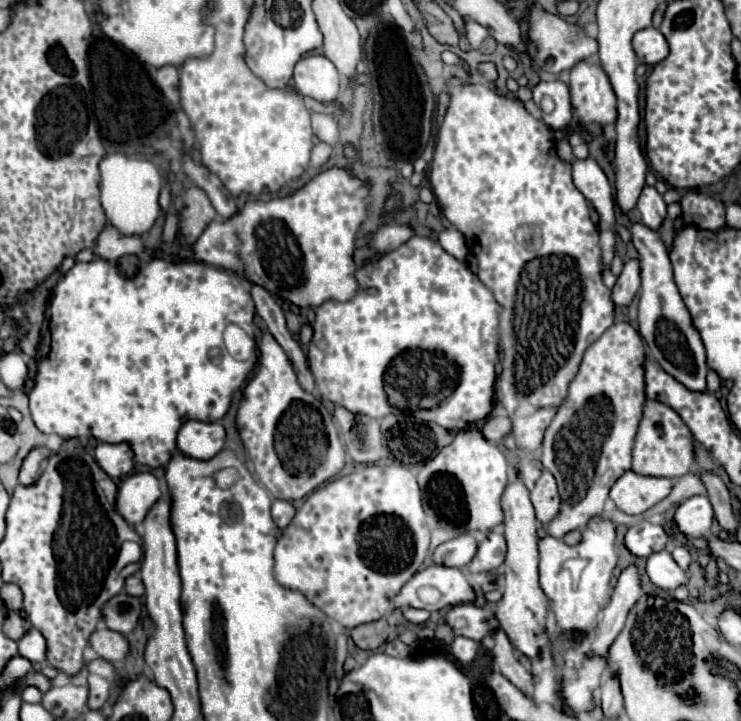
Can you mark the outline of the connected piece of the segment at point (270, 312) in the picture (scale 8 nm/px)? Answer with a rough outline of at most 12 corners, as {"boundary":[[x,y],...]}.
{"boundary":[[250,282],[256,312],[286,350],[300,386],[316,388],[306,356],[286,328],[282,308],[264,286]]}

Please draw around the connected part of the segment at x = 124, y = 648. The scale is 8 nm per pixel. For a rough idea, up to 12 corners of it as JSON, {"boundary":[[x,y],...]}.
{"boundary":[[106,626],[94,630],[90,646],[100,658],[118,662],[128,640]]}

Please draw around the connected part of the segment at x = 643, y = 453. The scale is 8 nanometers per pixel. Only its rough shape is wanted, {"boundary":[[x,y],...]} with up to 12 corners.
{"boundary":[[646,400],[632,452],[642,476],[680,478],[694,438],[666,404]]}

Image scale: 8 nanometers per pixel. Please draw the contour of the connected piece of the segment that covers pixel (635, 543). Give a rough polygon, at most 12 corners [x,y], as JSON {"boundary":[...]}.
{"boundary":[[642,520],[626,532],[626,548],[650,556],[666,548],[662,524]]}

